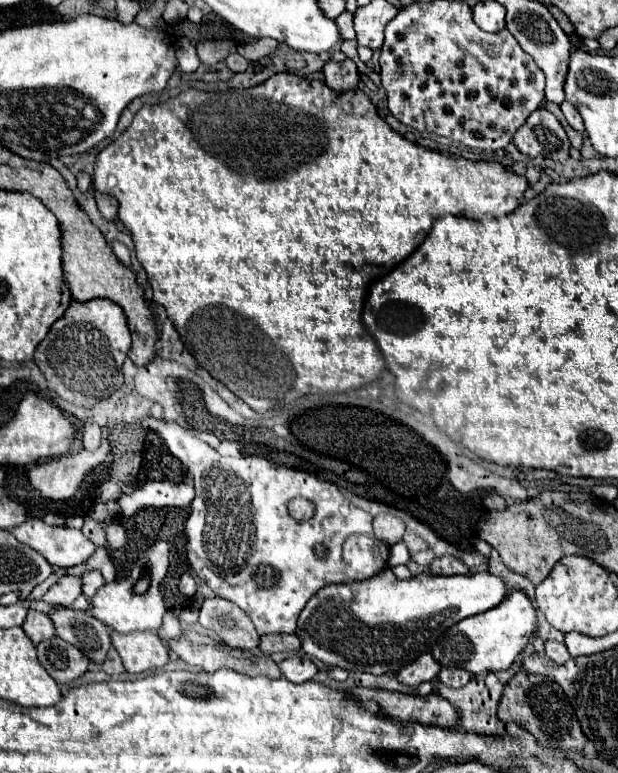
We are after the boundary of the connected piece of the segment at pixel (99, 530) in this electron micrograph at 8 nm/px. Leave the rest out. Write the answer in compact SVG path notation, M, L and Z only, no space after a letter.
M85 516L85 522L83 522L83 528L81 532L95 544L95 546L105 546L105 540L107 540L107 534L103 530L103 524L93 520L91 516Z

